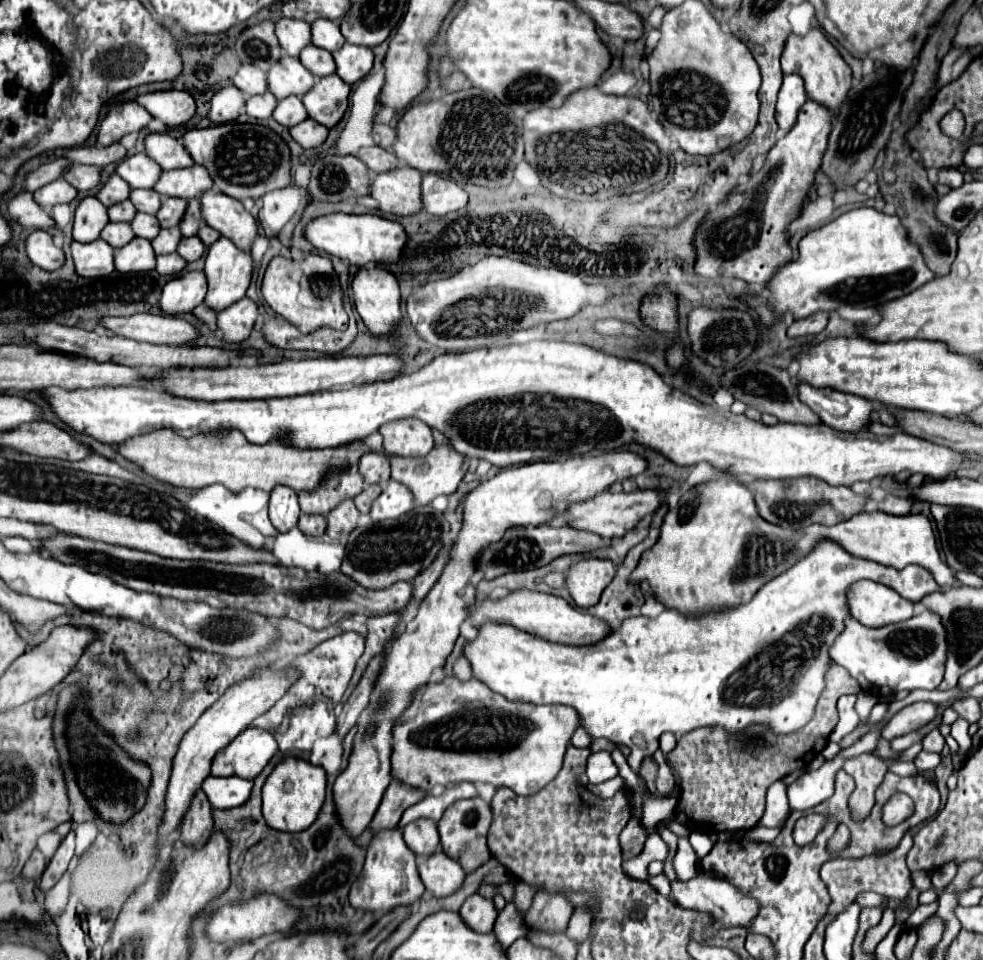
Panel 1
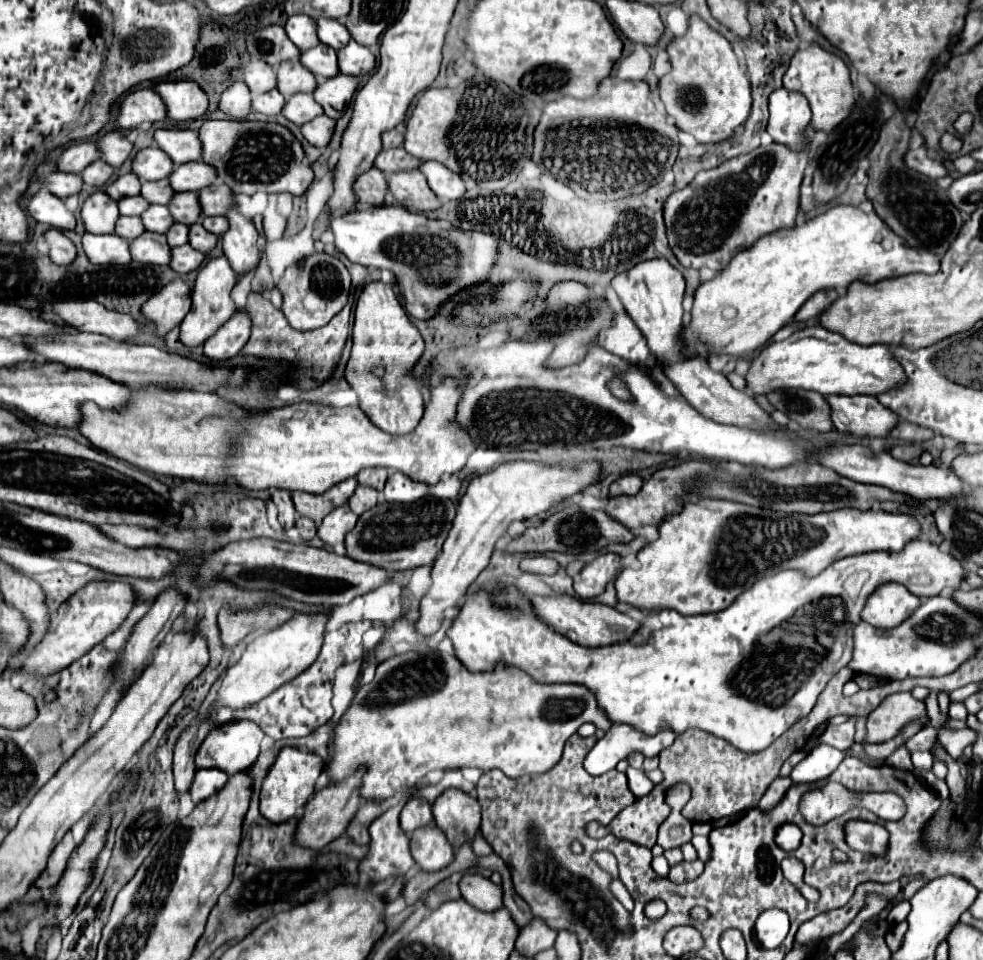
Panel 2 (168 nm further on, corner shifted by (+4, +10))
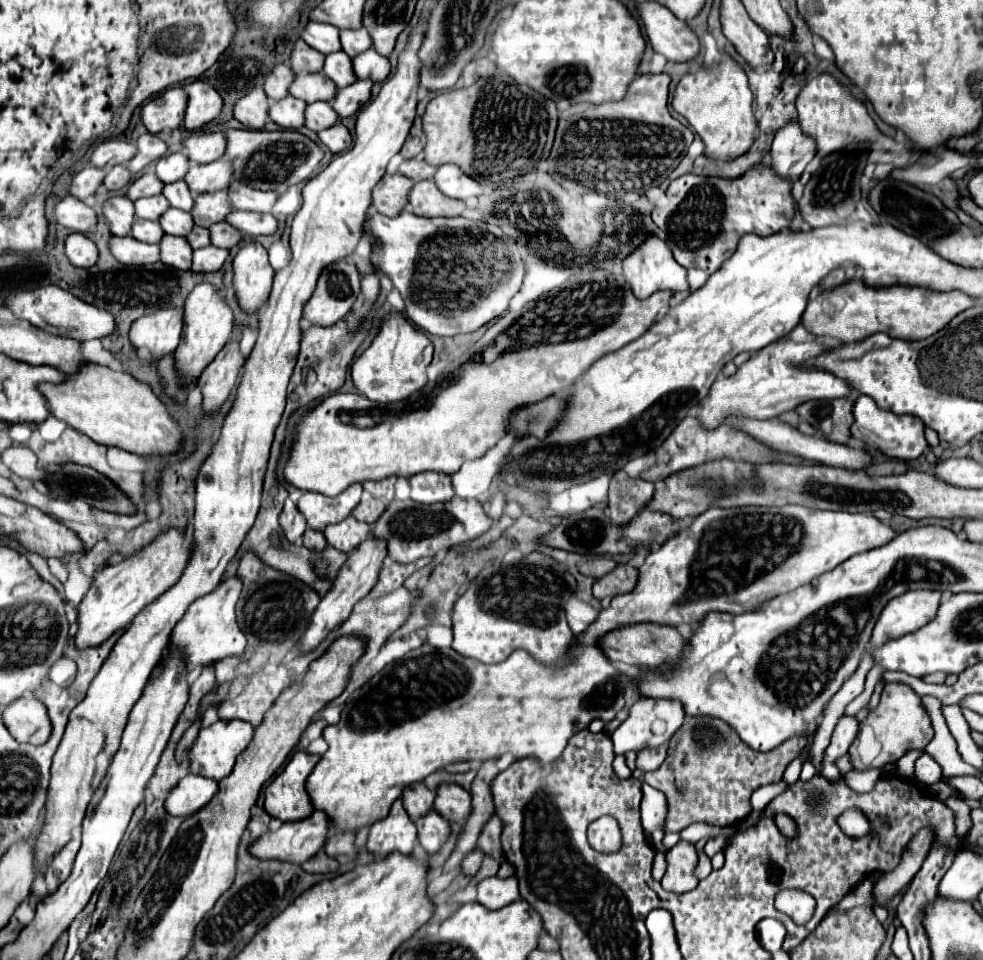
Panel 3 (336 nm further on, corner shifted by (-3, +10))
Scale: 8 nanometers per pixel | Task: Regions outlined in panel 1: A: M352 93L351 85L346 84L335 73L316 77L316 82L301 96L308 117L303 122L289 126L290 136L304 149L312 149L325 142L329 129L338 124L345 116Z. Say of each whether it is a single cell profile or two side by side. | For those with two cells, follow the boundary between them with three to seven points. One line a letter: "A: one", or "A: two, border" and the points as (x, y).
A: two, border (309, 117), (319, 123), (329, 128)

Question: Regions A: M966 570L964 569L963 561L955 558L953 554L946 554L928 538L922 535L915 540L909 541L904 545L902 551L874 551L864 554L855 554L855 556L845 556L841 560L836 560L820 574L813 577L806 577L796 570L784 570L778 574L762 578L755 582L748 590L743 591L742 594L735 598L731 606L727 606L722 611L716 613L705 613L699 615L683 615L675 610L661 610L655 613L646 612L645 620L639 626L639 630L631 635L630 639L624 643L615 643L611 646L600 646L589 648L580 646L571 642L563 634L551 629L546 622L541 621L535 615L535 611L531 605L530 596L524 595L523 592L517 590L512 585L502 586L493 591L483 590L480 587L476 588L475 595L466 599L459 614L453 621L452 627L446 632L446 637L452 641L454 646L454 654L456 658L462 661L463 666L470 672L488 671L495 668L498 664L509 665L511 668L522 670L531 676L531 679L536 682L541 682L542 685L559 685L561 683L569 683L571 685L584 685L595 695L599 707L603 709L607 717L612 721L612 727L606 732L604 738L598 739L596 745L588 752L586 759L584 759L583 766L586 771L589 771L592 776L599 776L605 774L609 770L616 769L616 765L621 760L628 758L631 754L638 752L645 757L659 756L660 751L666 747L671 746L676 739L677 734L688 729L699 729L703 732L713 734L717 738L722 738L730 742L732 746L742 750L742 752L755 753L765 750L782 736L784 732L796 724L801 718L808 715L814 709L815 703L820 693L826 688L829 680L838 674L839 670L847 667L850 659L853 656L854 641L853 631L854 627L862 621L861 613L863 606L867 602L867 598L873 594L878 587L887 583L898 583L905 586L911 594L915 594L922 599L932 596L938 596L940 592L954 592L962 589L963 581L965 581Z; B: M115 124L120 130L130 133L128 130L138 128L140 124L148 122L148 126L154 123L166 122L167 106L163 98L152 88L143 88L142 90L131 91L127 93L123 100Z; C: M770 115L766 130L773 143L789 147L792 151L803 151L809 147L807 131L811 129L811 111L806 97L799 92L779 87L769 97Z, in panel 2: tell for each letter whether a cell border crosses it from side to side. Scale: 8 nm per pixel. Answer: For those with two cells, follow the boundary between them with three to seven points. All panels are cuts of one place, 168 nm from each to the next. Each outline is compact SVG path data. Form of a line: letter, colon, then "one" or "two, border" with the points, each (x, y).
A: two, border (613, 723), (624, 722), (647, 734), (653, 734), (665, 728), (670, 728), (676, 734)
B: one
C: one

